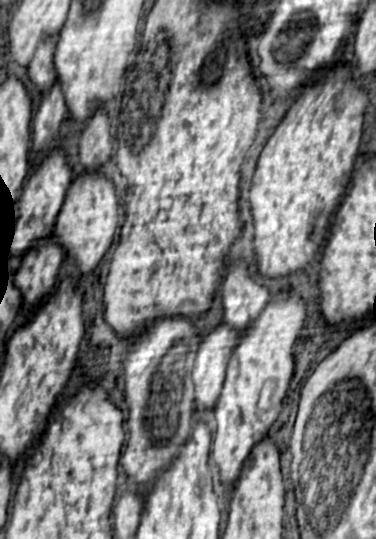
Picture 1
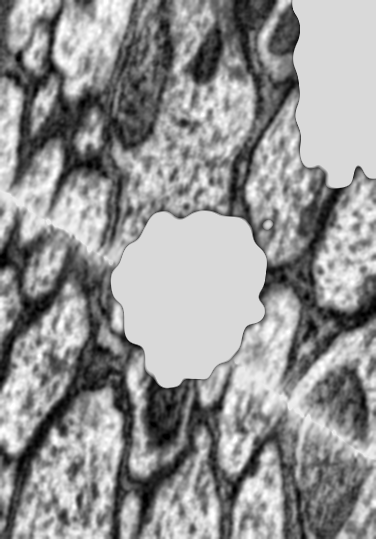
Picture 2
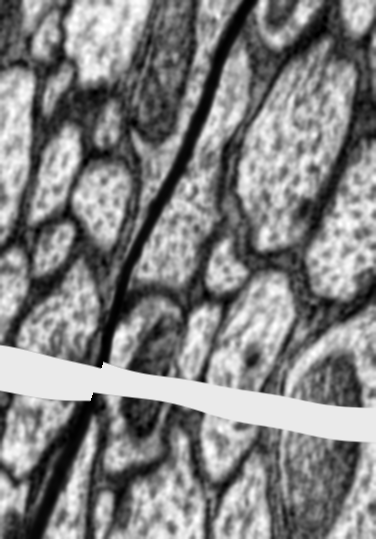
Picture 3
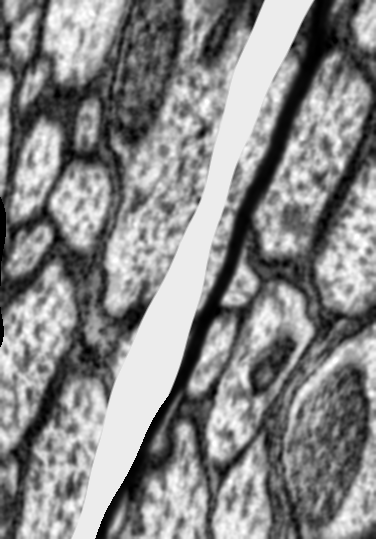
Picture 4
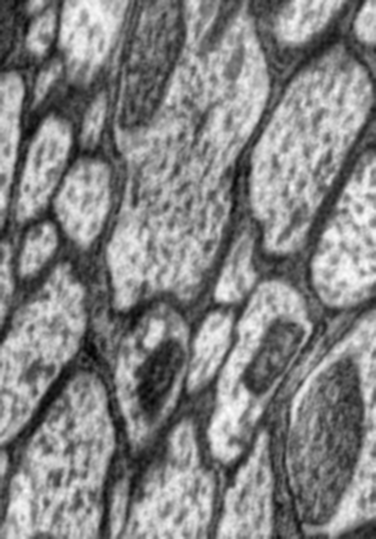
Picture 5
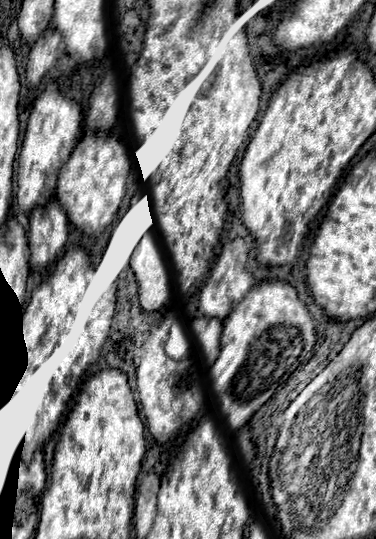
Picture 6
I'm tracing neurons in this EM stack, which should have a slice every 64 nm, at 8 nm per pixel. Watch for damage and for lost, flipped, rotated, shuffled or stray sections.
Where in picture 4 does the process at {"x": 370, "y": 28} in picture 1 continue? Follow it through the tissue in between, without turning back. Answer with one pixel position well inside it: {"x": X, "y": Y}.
{"x": 374, "y": 14}

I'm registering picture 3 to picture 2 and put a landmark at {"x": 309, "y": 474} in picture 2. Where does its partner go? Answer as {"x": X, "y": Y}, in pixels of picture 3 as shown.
{"x": 295, "y": 485}

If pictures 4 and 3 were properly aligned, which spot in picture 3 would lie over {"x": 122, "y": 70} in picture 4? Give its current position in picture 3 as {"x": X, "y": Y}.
{"x": 145, "y": 67}

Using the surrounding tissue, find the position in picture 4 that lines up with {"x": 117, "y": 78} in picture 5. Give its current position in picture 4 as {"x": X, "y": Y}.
{"x": 110, "y": 75}

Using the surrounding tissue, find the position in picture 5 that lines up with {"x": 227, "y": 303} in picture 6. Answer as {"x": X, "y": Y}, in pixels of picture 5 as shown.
{"x": 237, "y": 291}

